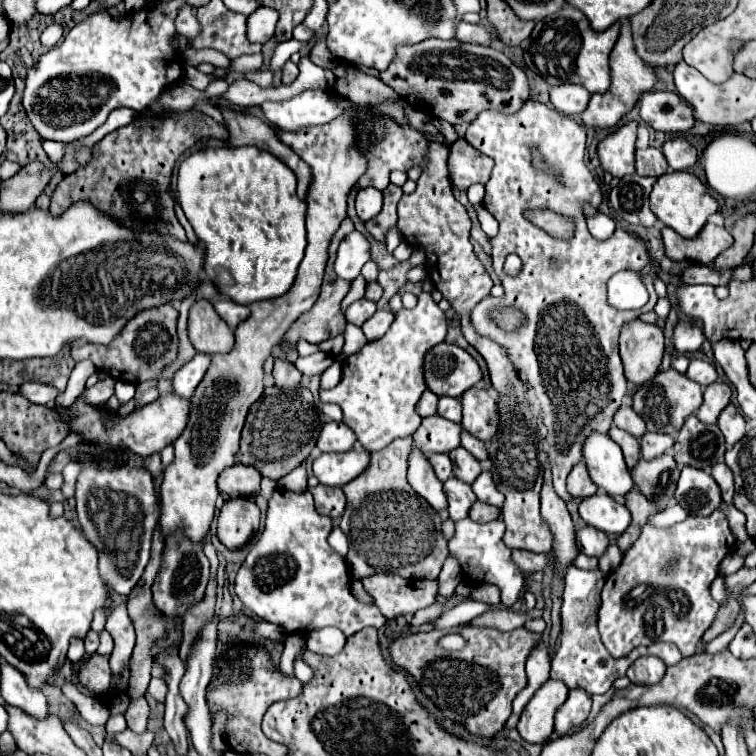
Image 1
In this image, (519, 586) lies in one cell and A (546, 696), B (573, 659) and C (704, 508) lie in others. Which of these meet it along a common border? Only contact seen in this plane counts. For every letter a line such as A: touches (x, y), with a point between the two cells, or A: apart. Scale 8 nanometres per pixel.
A: apart
B: apart
C: apart

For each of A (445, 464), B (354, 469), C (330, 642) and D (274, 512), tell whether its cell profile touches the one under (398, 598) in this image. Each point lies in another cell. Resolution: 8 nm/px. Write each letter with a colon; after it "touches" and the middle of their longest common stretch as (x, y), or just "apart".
A: apart
B: apart
C: apart
D: touches (381, 612)

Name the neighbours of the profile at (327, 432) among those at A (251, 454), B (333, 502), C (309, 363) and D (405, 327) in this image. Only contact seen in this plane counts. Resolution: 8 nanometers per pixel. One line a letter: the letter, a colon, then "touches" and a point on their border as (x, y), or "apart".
A: touches (318, 435)
B: apart
C: apart
D: touches (351, 431)

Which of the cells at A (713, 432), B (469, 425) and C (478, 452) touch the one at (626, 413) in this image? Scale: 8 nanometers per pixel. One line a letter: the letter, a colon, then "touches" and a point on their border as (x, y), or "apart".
A: apart
B: apart
C: apart

